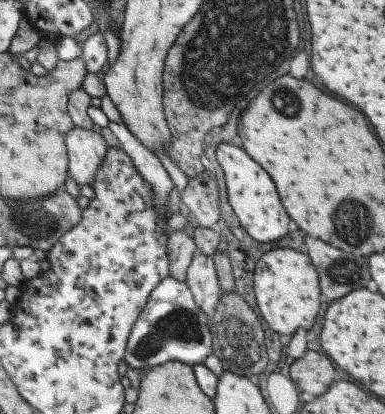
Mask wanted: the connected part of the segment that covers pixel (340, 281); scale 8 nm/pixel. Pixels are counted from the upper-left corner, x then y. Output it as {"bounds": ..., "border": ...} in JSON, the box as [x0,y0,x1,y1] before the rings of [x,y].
{"bounds":[304,237,369,299],"border":[[[314,237],[304,239],[306,253],[318,273],[320,291],[328,299],[338,299],[368,283],[367,259],[369,256],[350,255],[338,251]]]}

